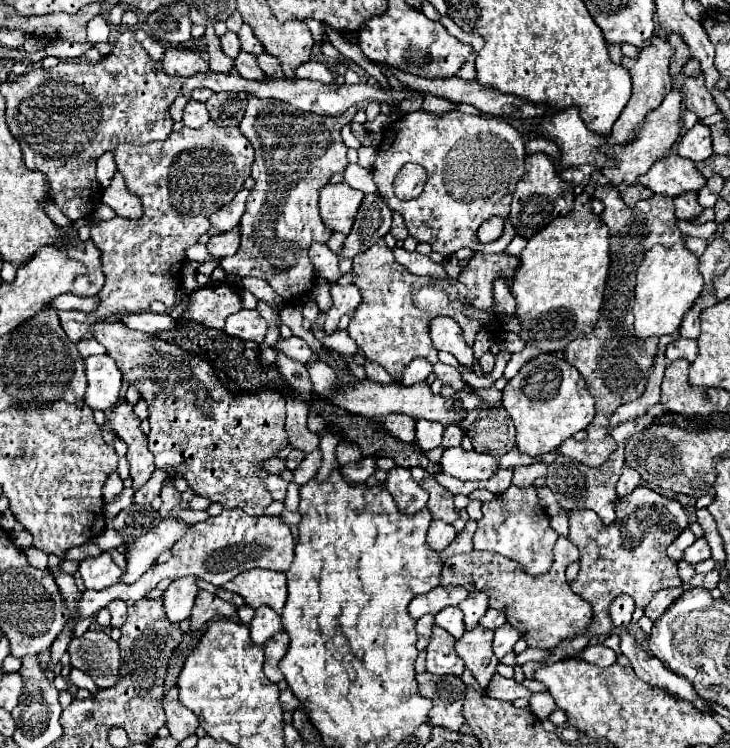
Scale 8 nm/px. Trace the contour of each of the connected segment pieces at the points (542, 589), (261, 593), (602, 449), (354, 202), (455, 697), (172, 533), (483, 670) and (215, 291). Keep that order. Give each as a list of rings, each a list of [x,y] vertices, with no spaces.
[[[561,535],[554,546],[554,565],[551,573],[543,577],[527,577],[515,561],[499,557],[497,553],[459,553],[443,563],[441,585],[461,585],[467,591],[483,591],[489,595],[489,607],[501,609],[507,621],[519,631],[529,647],[551,649],[561,639],[573,633],[585,631],[591,619],[591,605],[577,597],[565,583],[565,569],[569,563],[579,561],[579,549],[575,543]]]
[[[249,569],[239,573],[235,579],[227,581],[221,587],[211,585],[211,593],[217,593],[219,589],[239,593],[247,601],[247,605],[253,609],[267,605],[277,615],[281,615],[281,609],[287,599],[287,577],[285,573],[279,573],[279,571]]]
[[[595,185],[595,199],[599,199],[605,209],[599,215],[601,221],[609,227],[609,253],[611,253],[611,267],[609,267],[609,277],[605,283],[605,293],[603,293],[603,305],[601,305],[601,317],[599,317],[599,337],[583,337],[583,343],[569,343],[565,347],[565,359],[579,369],[579,373],[587,379],[587,389],[589,393],[595,397],[595,417],[593,421],[587,425],[587,437],[581,443],[563,443],[561,445],[561,453],[567,457],[573,457],[577,461],[581,461],[587,467],[599,467],[603,461],[607,461],[607,457],[615,451],[617,444],[610,434],[607,433],[609,417],[615,411],[615,407],[635,401],[635,397],[639,397],[645,391],[645,385],[649,381],[649,373],[651,367],[657,359],[659,353],[659,339],[651,337],[651,341],[643,341],[643,345],[635,345],[635,341],[629,339],[629,331],[633,325],[633,291],[635,291],[635,273],[637,267],[641,265],[645,253],[657,245],[657,243],[671,243],[675,245],[677,241],[683,239],[679,227],[677,227],[677,217],[675,217],[675,207],[673,207],[673,199],[665,197],[665,195],[653,195],[651,199],[641,199],[635,207],[629,207],[627,203],[623,203],[623,199],[619,197],[619,191],[615,187],[609,185]]]
[[[347,183],[325,185],[319,191],[321,221],[331,231],[339,231],[343,235],[349,235],[361,199],[363,199],[363,191],[353,189]]]
[[[425,671],[417,675],[417,685],[419,693],[433,703],[427,723],[459,731],[465,723],[461,715],[465,683],[455,675],[431,675]]]
[[[167,517],[161,519],[159,525],[155,525],[149,533],[135,539],[133,545],[129,545],[127,553],[127,573],[121,575],[123,583],[135,583],[153,563],[155,559],[179,541],[187,531],[191,529],[189,523],[183,523],[181,519]]]
[[[477,625],[471,631],[465,631],[465,635],[455,643],[457,655],[465,661],[465,667],[473,673],[473,677],[479,681],[479,685],[485,689],[495,675],[495,667],[499,659],[495,657],[493,649],[493,631]]]
[[[223,281],[207,285],[191,293],[189,297],[191,297],[191,305],[182,317],[193,319],[209,329],[223,329],[225,317],[243,307],[239,291]]]

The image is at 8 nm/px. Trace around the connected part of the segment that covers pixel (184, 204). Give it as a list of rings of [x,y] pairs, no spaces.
[[[213,121],[199,129],[183,127],[181,131],[173,131],[165,141],[151,141],[147,145],[119,145],[115,149],[115,161],[119,173],[125,177],[125,185],[133,195],[139,195],[143,203],[141,219],[111,219],[97,221],[93,219],[91,239],[101,249],[101,263],[105,273],[105,285],[99,291],[99,305],[95,311],[59,311],[59,321],[63,331],[73,343],[79,343],[95,321],[103,321],[113,313],[139,313],[149,311],[153,301],[165,303],[169,309],[177,301],[177,291],[173,291],[173,281],[179,283],[181,269],[185,267],[185,249],[195,245],[203,233],[211,229],[209,215],[227,205],[243,187],[245,179],[251,175],[253,165],[253,147],[241,135],[237,127],[219,127]]]

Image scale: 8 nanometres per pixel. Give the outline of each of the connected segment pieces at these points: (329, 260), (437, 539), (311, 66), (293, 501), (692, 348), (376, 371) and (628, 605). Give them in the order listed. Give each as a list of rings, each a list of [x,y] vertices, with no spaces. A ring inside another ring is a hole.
[[[315,243],[309,249],[309,261],[315,267],[315,275],[319,279],[325,279],[327,283],[337,283],[341,277],[339,269],[339,257],[331,253],[331,249],[325,243]]]
[[[433,521],[429,531],[427,531],[427,545],[433,551],[443,551],[447,547],[447,543],[451,543],[455,539],[457,531],[453,529],[453,525],[447,525],[443,521]]]
[[[307,61],[299,65],[295,75],[297,79],[318,80],[326,84],[334,81],[331,71],[323,63],[317,63],[317,61]]]
[[[289,483],[289,491],[287,491],[287,501],[285,501],[285,509],[289,511],[297,511],[297,505],[299,505],[299,485],[297,483]]]
[[[687,337],[675,339],[671,345],[667,345],[665,357],[667,357],[667,361],[675,361],[675,359],[687,359],[689,363],[695,361],[695,357],[697,357],[697,339],[687,339]]]
[[[367,361],[363,367],[365,367],[367,377],[369,377],[371,381],[381,383],[381,385],[391,385],[391,383],[393,383],[393,377],[391,377],[381,365],[375,365],[375,363],[369,363],[369,361]]]
[[[619,595],[613,599],[611,607],[609,607],[609,615],[611,615],[611,621],[615,627],[625,627],[629,625],[631,621],[631,615],[633,615],[633,609],[635,609],[635,601],[629,597],[629,595]]]

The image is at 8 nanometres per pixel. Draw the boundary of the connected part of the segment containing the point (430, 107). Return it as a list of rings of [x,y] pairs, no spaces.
[[[425,95],[425,103],[423,103],[423,109],[425,111],[431,111],[431,113],[447,113],[453,107],[455,107],[455,103],[447,101],[447,99],[433,97],[433,95]]]

